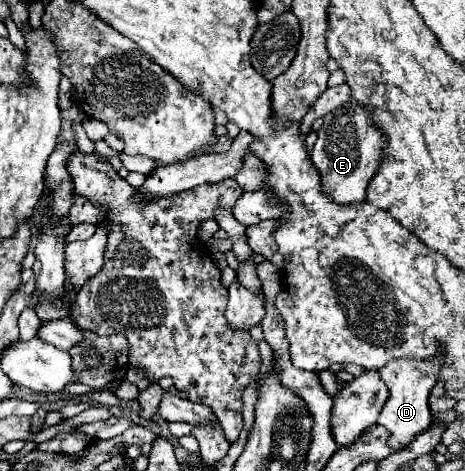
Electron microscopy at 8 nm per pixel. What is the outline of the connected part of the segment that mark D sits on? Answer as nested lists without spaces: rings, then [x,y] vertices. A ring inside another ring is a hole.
[[[431,356],[425,360],[413,360],[413,358],[401,358],[401,360],[389,360],[385,364],[385,368],[381,368],[381,378],[387,384],[391,396],[385,402],[381,416],[379,416],[379,424],[385,426],[391,432],[389,438],[389,446],[399,450],[405,448],[417,434],[421,434],[423,430],[429,428],[431,424],[431,410],[427,406],[427,398],[431,388],[437,382],[437,374],[439,374],[439,364],[441,364],[441,356]]]

